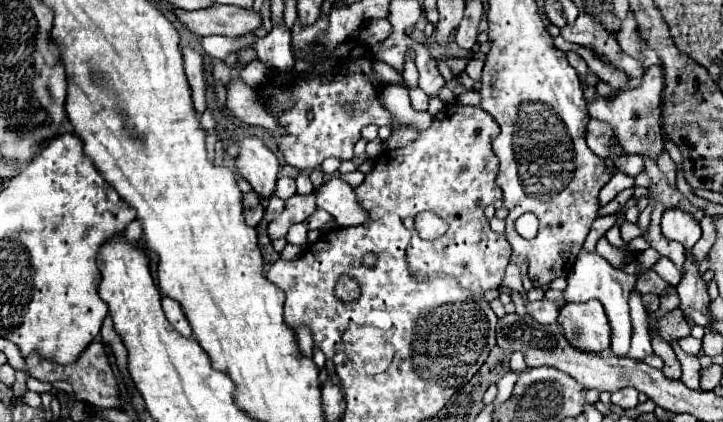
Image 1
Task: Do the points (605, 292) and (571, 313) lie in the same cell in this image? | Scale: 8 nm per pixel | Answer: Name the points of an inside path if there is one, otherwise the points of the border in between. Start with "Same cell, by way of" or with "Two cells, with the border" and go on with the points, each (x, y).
Two cells, with the border (562, 304), (599, 300), (605, 308), (612, 327), (609, 351)

